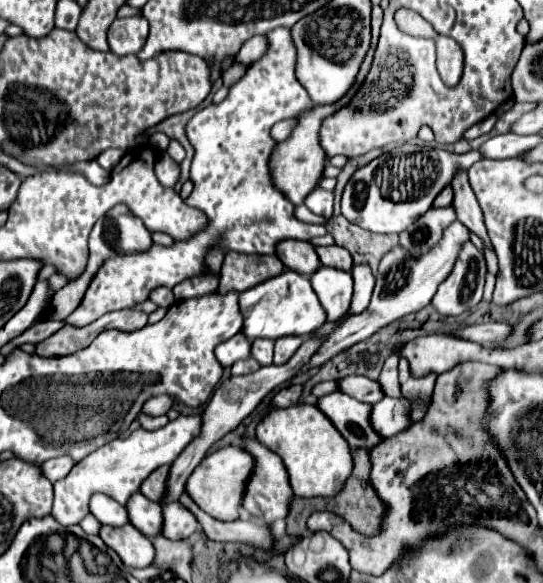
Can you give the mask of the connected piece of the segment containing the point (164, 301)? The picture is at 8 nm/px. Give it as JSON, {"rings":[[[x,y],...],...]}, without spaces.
{"rings":[[[157,287],[157,289],[153,289],[151,295],[149,295],[149,299],[151,299],[153,303],[157,303],[159,307],[165,307],[165,309],[175,301],[175,299],[173,299],[173,291],[167,289],[167,287]]]}

